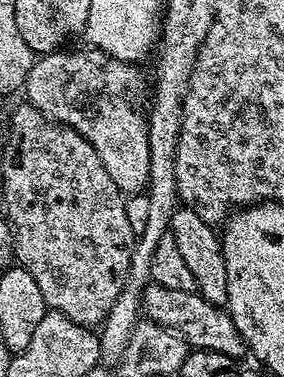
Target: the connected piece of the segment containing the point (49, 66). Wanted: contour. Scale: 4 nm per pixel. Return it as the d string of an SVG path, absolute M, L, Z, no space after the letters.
M84 47L73 49L70 53L56 51L38 56L34 60L31 71L23 86L28 104L35 106L45 117L67 125L74 129L99 155L103 167L107 167L107 175L115 179L122 194L137 195L149 184L149 168L151 167L151 151L147 147L147 107L143 105L143 89L136 64L120 61L107 55L102 49Z

